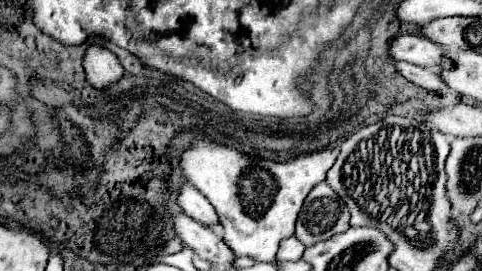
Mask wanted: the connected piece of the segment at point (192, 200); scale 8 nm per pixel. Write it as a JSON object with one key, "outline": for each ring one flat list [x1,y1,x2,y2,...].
{"outline":[[186,182,180,184,180,194,178,194,176,202,190,218,194,218,202,224,218,224,218,216,216,216,214,206,190,184,186,184]]}

